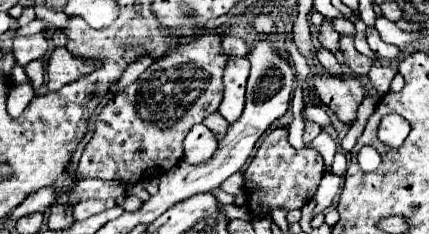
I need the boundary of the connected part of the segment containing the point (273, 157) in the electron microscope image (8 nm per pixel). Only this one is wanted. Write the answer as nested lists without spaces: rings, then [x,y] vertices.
[[[278,128],[272,130],[264,142],[260,144],[252,164],[244,170],[244,190],[246,190],[246,206],[254,216],[268,216],[274,210],[298,210],[306,202],[312,200],[316,188],[324,176],[324,162],[316,150],[296,150],[288,142],[288,130]]]

